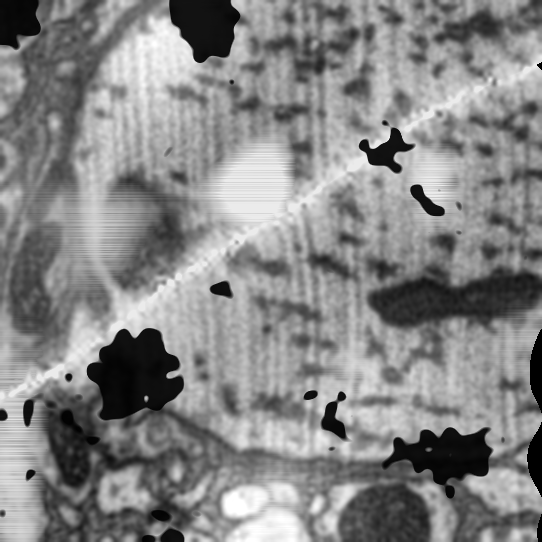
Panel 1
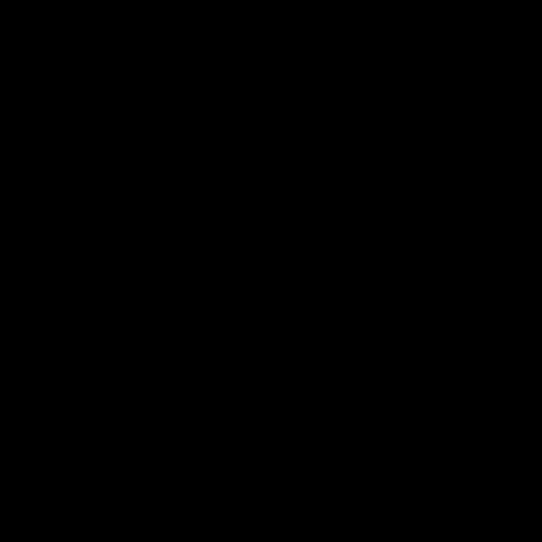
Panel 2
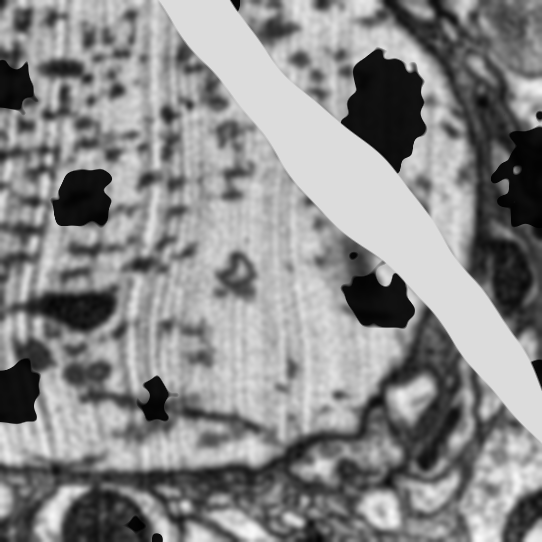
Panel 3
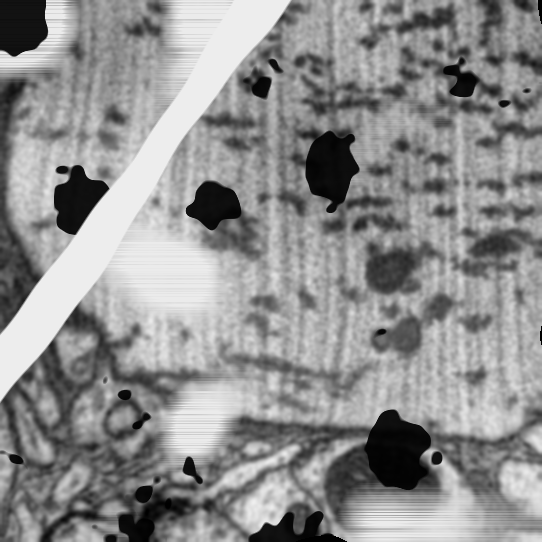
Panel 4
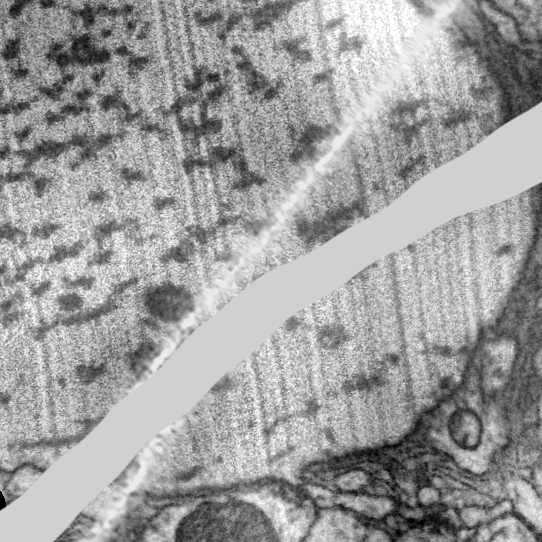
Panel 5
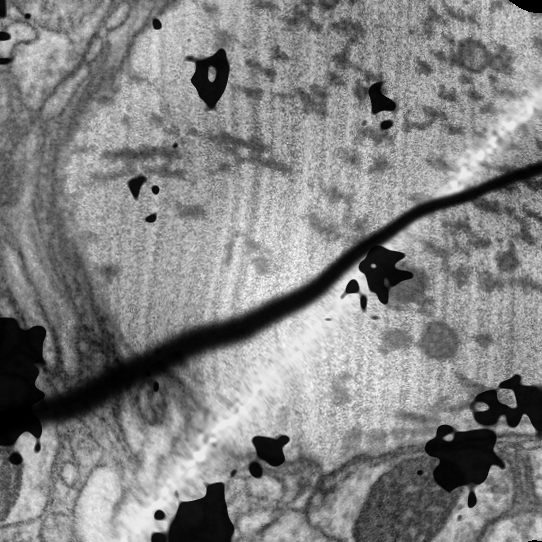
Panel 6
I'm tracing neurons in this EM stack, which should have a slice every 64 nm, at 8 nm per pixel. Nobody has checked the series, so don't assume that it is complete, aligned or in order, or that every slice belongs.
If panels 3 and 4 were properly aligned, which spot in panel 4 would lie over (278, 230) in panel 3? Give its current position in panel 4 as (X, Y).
(184, 175)

